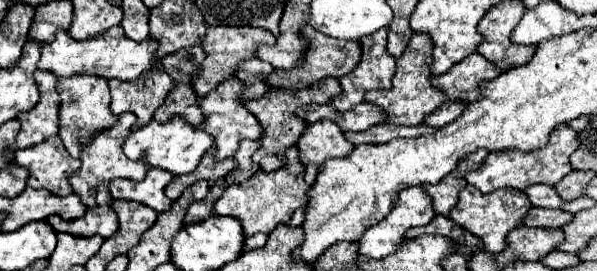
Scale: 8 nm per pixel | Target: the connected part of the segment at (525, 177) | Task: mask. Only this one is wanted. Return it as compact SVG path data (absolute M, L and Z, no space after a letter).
M568 125L556 127L550 133L550 139L544 147L540 147L536 151L528 151L528 153L522 153L522 151L492 151L482 161L482 167L478 167L476 171L466 173L464 179L466 179L466 183L478 187L482 193L492 193L494 189L500 189L500 187L526 189L526 187L536 185L536 183L556 185L562 177L566 177L572 171L572 165L568 163L568 159L576 151L576 147L578 147L576 131L572 131Z

